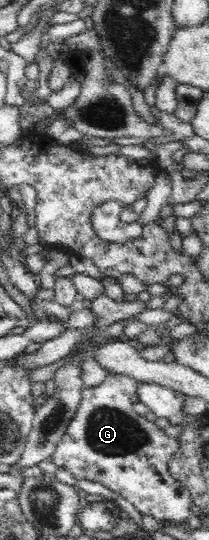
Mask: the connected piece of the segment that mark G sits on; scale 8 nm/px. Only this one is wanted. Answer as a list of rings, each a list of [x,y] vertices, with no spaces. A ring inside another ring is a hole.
[[[107,373],[107,377],[100,385],[83,387],[77,411],[67,425],[65,435],[59,441],[50,461],[58,468],[71,472],[76,480],[89,480],[108,487],[109,490],[129,500],[129,503],[141,514],[179,524],[189,520],[193,515],[190,493],[169,474],[171,457],[174,457],[175,451],[179,449],[178,439],[167,436],[155,422],[147,420],[145,416],[133,410],[131,395],[136,393],[137,385],[135,379],[128,375]]]

